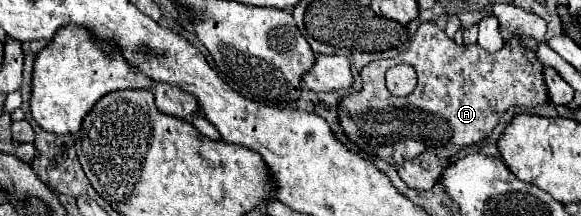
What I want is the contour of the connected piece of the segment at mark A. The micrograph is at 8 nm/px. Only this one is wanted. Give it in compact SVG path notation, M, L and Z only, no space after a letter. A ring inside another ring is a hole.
M425 22L419 26L407 52L389 60L375 60L367 64L361 70L361 78L361 92L345 96L339 104L341 126L345 134L359 146L359 150L393 164L401 180L415 190L431 190L441 178L443 168L447 168L451 156L465 146L483 142L511 106L541 106L549 98L543 80L543 64L537 60L533 50L519 42L517 36L507 40L501 50L489 54L479 44L457 46L455 40L449 38L435 22ZM401 62L413 64L417 72L417 88L409 94L409 98L395 98L385 86L385 72Z

